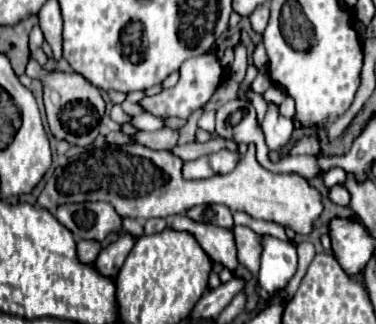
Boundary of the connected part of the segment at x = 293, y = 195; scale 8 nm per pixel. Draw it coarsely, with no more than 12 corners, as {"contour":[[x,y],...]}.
{"contour":[[254,143],[230,173],[182,177],[170,151],[70,147],[38,207],[106,201],[166,219],[220,203],[310,235],[322,193]]}

